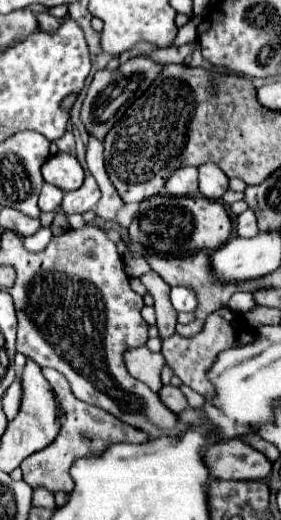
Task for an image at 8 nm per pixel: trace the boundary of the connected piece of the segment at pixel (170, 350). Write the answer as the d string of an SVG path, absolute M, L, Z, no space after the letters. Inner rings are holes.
M221 308L221 310L213 312L213 314L209 314L207 324L205 324L205 328L199 334L189 336L189 338L183 338L183 336L175 334L175 336L163 340L163 350L161 352L163 352L165 360L167 360L167 364L171 366L173 374L179 376L183 380L183 384L191 386L195 392L199 392L203 396L209 396L213 392L213 386L207 380L205 372L213 364L215 356L221 350L227 350L231 346L247 344L251 338L253 338L253 328L245 322L243 314L237 314L237 312L229 310L229 308Z

